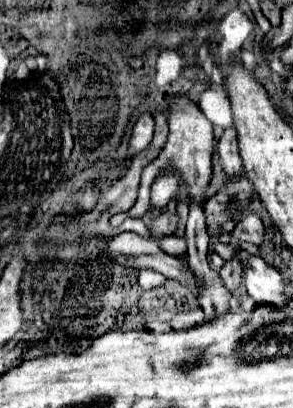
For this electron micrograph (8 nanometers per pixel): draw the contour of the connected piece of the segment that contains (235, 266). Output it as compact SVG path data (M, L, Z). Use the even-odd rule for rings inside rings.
M237 257L225 261L225 265L221 267L219 271L221 279L223 279L223 285L229 289L229 291L235 291L241 283L241 275L243 275L243 269L241 269L241 261L237 261Z

